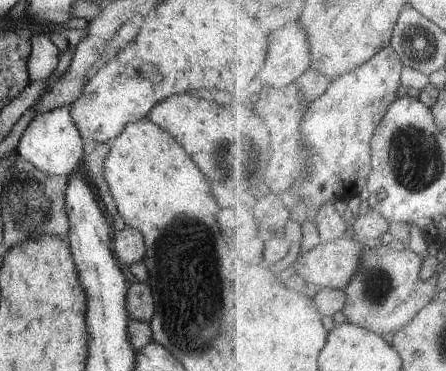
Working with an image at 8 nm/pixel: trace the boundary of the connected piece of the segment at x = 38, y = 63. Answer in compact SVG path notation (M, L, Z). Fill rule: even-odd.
M35 33L30 37L32 50L28 59L28 76L30 81L47 79L57 67L60 51L51 42L48 35Z

